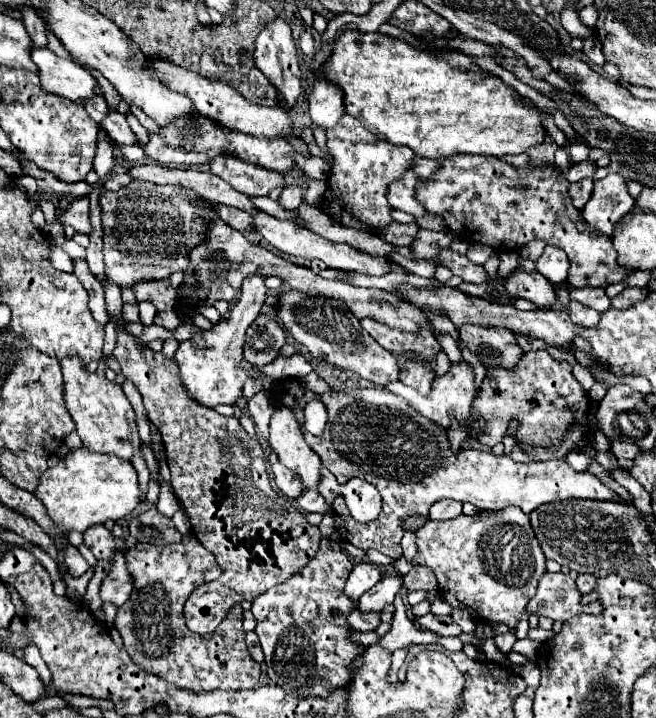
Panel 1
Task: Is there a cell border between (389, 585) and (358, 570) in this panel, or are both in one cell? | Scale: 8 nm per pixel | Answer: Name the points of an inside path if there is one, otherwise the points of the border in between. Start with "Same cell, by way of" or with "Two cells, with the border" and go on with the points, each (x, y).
Two cells, with the border (358, 602), (367, 591), (370, 591), (377, 585), (384, 577), (385, 572)

